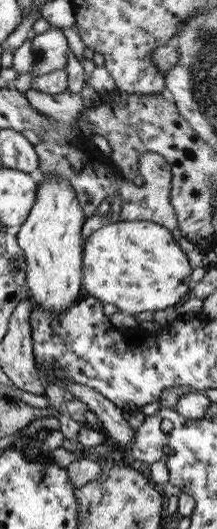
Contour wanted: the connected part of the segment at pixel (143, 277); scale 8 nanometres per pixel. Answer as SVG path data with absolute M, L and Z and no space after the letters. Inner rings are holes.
M124 221L109 222L90 233L84 240L82 247L82 278L81 285L83 293L94 297L104 303L116 305L118 311L125 315L133 315L144 311L166 309L177 306L184 301L184 297L190 291L188 283L192 268L188 264L188 258L182 249L174 242L172 234L164 226L152 223L151 221Z

